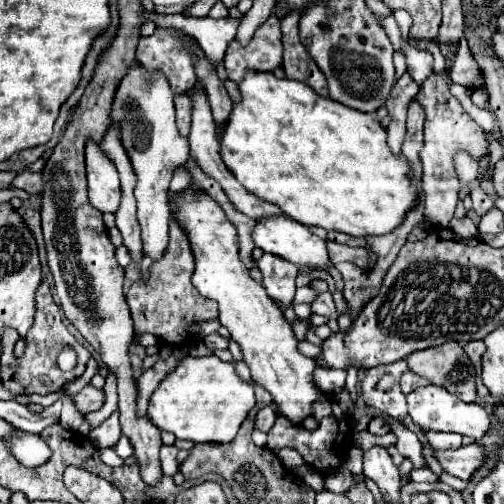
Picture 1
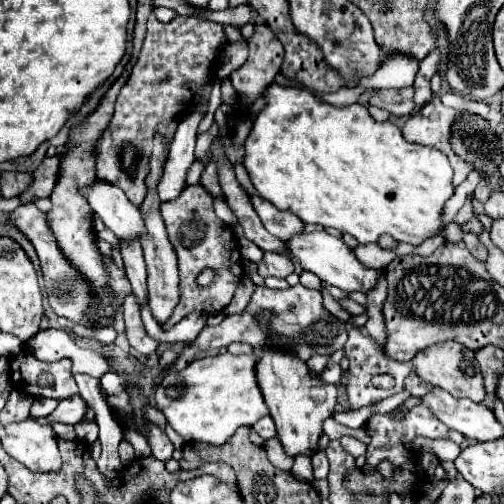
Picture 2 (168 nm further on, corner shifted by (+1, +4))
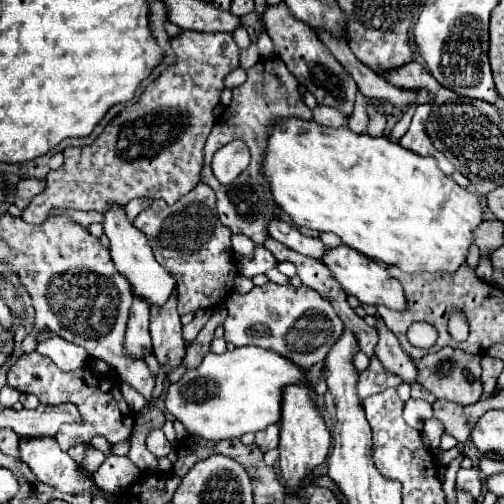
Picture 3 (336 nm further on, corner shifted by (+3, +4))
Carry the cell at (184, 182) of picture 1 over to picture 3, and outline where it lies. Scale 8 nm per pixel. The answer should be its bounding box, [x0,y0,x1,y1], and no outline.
[124,199,150,221]

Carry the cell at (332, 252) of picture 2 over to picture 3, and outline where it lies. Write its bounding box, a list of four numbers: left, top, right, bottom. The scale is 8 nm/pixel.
[264,119,484,311]

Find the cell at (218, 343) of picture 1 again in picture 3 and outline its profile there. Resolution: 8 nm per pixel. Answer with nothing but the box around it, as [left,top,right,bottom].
[224,283,344,369]

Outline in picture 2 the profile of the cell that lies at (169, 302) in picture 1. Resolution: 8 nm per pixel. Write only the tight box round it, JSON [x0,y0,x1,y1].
[162,185,242,331]

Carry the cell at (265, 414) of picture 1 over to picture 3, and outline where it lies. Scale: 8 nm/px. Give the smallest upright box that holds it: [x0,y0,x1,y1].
[256,425,280,453]

